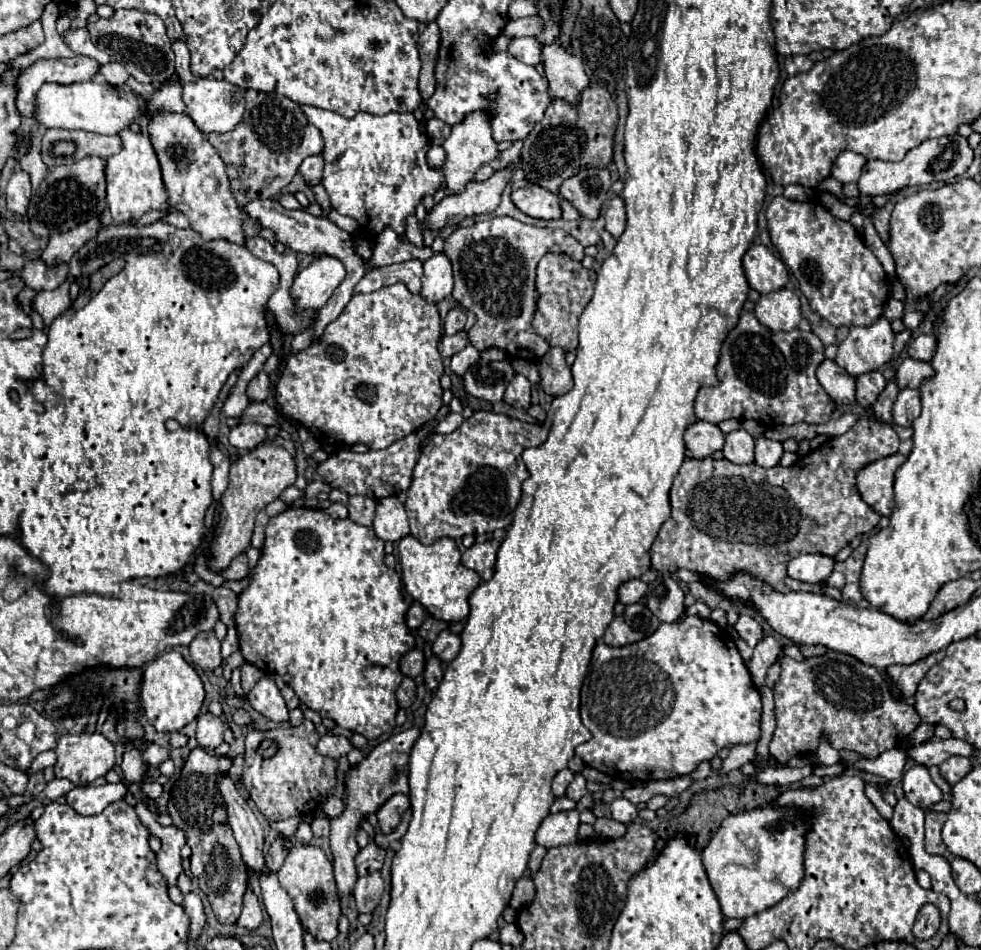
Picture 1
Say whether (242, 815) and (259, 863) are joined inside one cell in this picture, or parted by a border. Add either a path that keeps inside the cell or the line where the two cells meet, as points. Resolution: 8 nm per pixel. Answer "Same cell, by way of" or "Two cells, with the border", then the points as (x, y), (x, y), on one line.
Same cell, by way of (256, 855)

